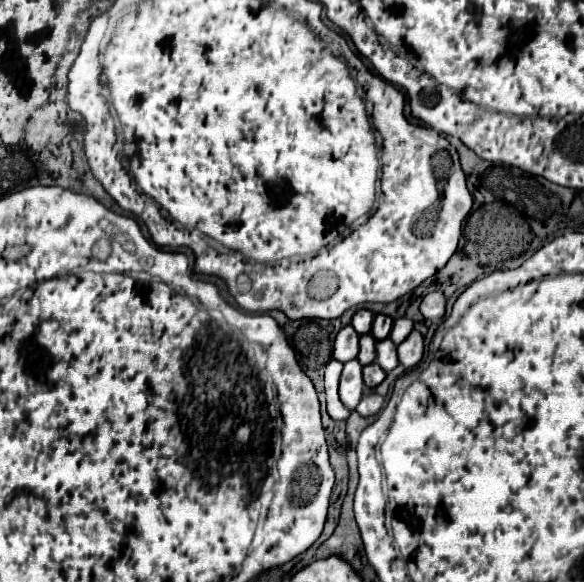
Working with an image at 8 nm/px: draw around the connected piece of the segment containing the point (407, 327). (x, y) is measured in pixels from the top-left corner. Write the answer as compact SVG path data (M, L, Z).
M396 319L394 321L394 325L392 325L392 331L390 331L390 339L396 343L396 345L400 345L408 335L410 335L410 331L412 331L412 327L414 327L414 323L410 321L410 319Z

